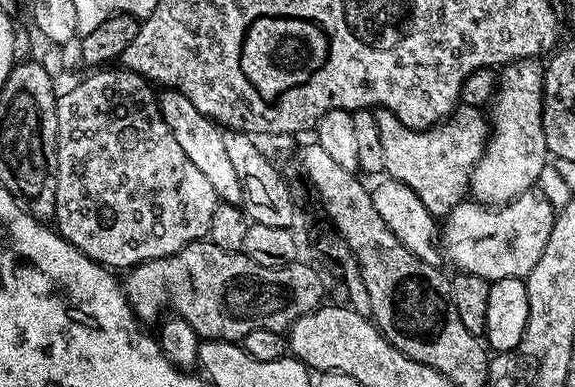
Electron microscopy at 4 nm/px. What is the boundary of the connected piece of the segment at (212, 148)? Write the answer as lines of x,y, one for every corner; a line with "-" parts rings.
162,89
157,94
157,99
160,115
164,123
168,123
168,131
172,131
176,143
180,143
184,155
188,155
188,160
204,174
204,179
212,183
212,191
216,191
219,202
241,206
240,178
236,175
236,170
232,167
232,162
224,148
224,132
218,122
196,111
188,95
180,95
180,91
175,89

